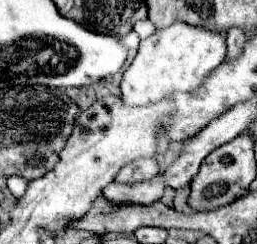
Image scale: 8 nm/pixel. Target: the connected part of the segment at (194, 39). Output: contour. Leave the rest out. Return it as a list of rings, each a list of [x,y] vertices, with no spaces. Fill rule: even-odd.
[[[173,22],[171,26],[157,30],[149,38],[141,40],[135,60],[123,72],[121,98],[127,106],[149,106],[175,92],[189,92],[201,86],[201,78],[219,66],[227,56],[227,34],[213,32],[201,26],[185,22]]]

